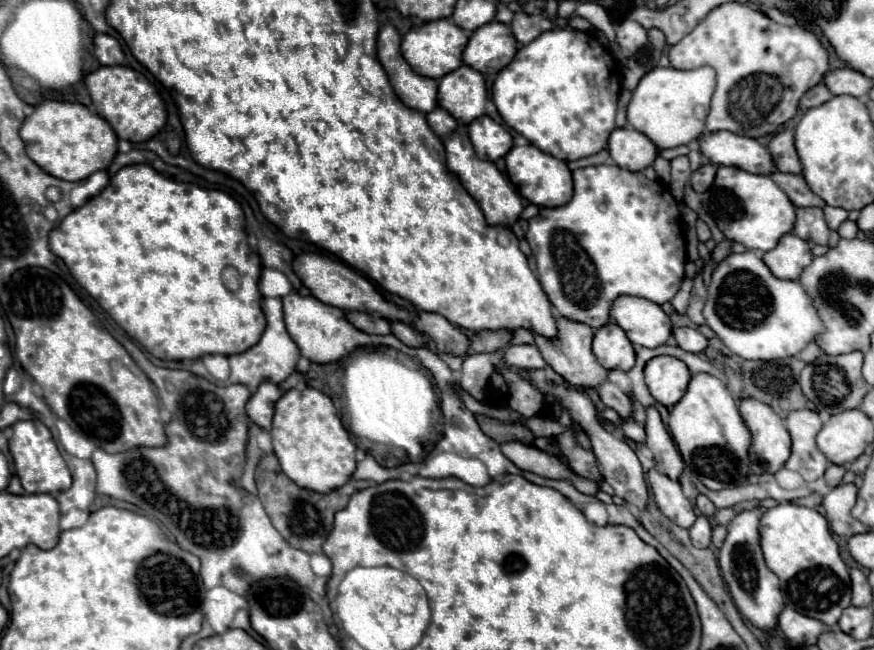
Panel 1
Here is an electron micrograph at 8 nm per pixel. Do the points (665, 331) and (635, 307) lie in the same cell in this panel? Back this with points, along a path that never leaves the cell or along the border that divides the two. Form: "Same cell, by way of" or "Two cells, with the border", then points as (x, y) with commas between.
Same cell, by way of (656, 333)

